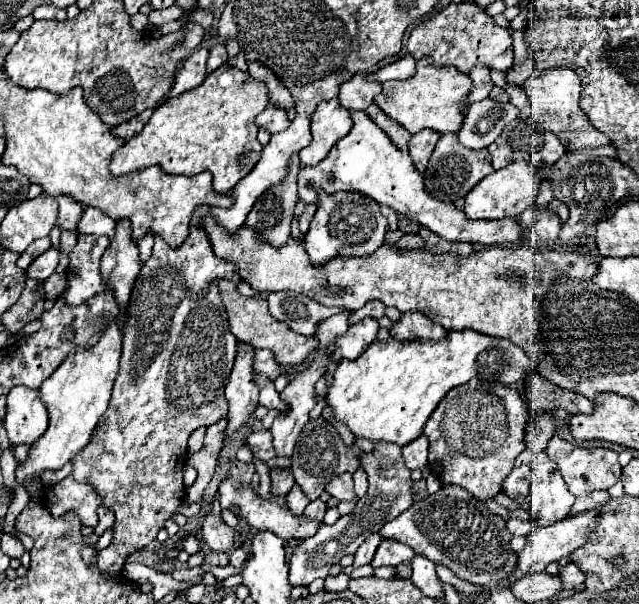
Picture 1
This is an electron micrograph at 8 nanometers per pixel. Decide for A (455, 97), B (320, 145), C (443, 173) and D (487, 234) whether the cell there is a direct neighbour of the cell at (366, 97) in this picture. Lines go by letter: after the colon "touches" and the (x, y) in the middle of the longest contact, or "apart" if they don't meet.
A: touches (378, 94)
B: touches (341, 105)
C: apart
D: touches (357, 110)

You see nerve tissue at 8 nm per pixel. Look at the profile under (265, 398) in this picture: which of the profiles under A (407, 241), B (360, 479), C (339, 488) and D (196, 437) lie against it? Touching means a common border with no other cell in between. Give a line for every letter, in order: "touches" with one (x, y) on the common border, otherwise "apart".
A: apart
B: apart
C: apart
D: apart

